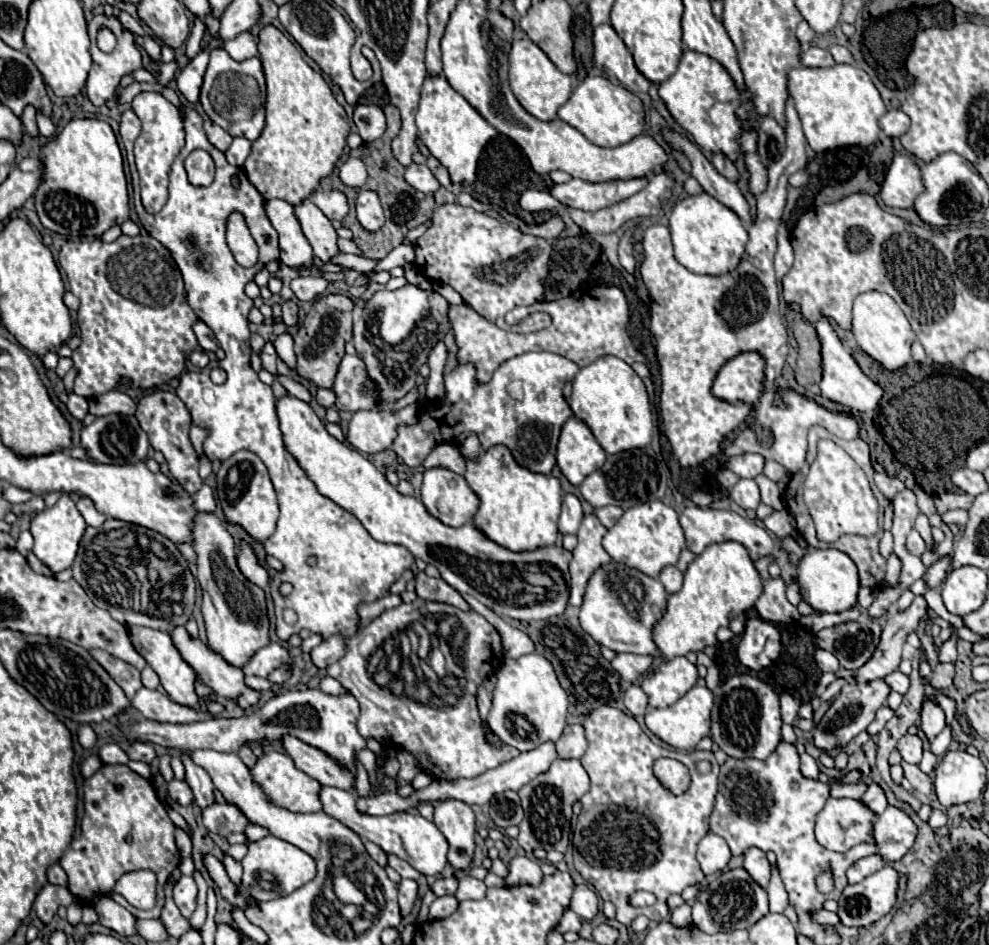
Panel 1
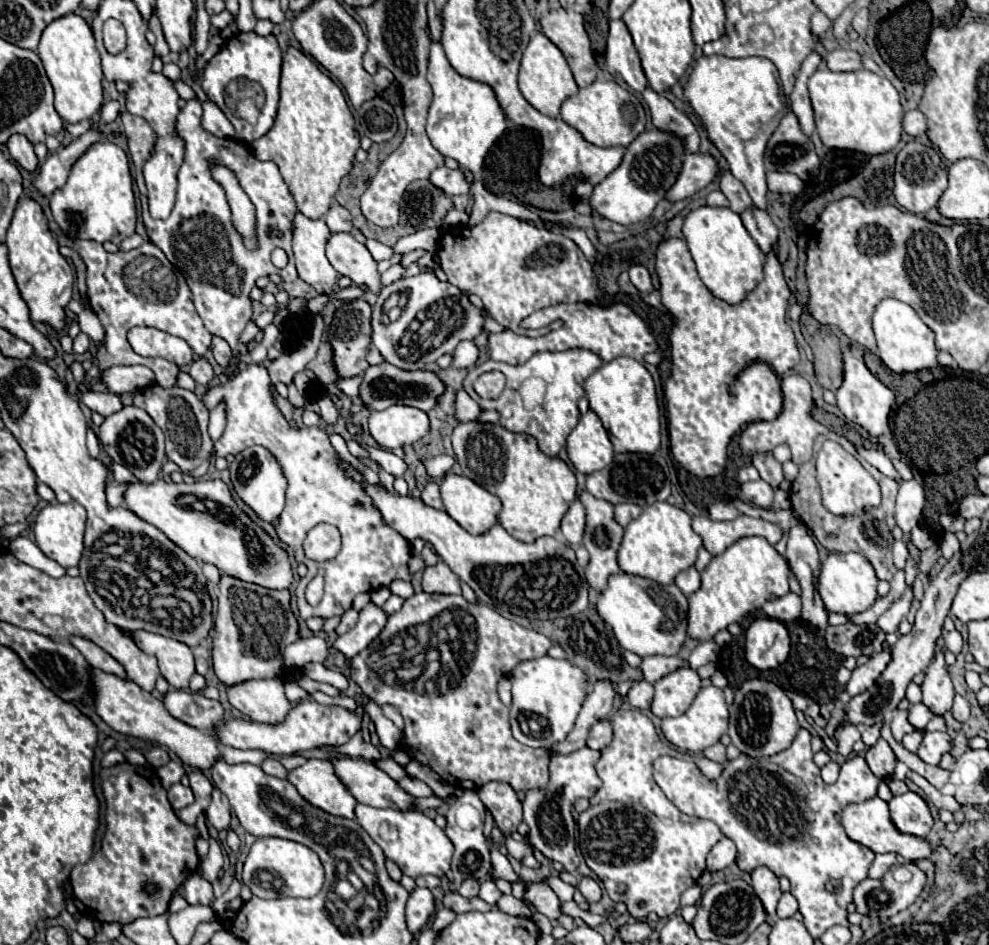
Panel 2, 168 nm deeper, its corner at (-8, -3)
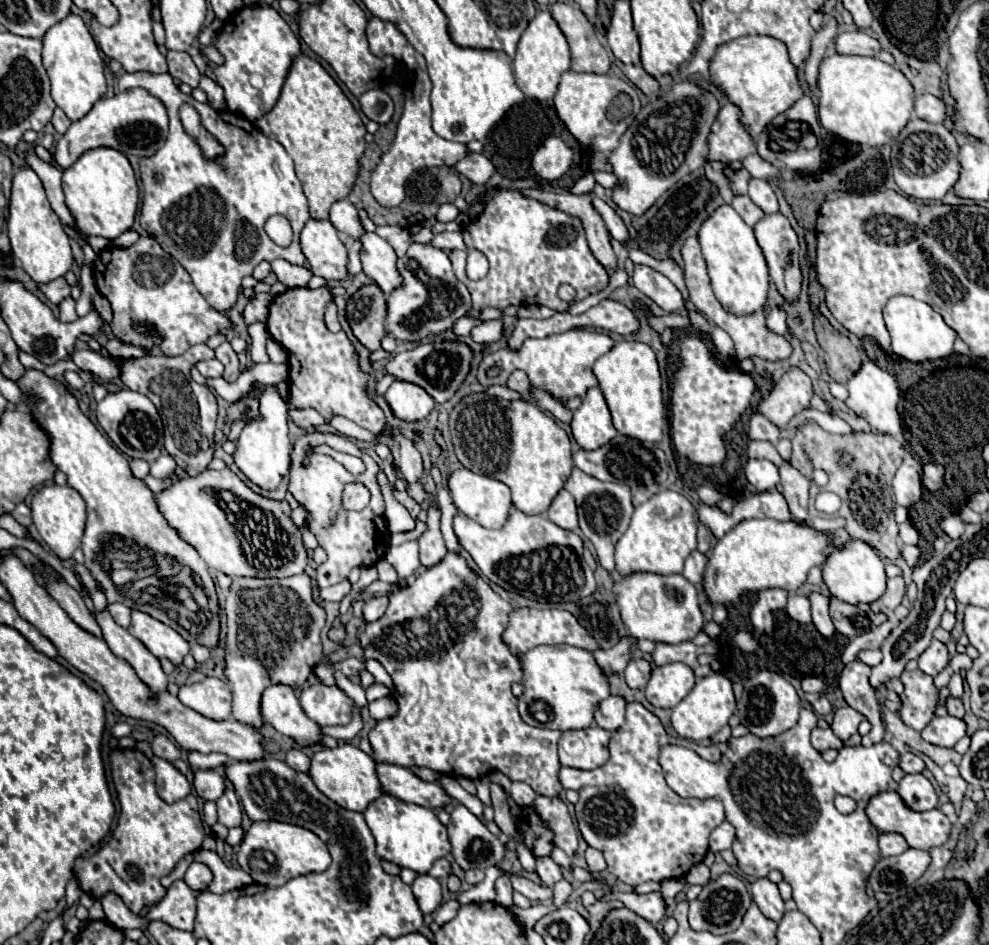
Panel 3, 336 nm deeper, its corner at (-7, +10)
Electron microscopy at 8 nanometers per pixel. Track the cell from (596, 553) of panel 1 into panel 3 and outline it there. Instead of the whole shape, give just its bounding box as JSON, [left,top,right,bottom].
[564,468,634,572]

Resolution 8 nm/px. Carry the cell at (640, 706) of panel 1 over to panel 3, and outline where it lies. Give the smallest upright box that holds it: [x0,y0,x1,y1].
[624,658,652,690]

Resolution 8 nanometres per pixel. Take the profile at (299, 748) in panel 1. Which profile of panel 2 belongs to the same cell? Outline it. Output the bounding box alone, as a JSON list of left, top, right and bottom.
[331,755,413,811]

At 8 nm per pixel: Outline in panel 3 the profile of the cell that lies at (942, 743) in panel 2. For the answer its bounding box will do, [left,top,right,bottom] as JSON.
[922,716,966,748]

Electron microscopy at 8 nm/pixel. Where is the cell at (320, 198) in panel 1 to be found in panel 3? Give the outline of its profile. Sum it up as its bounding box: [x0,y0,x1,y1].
[330,200,364,238]

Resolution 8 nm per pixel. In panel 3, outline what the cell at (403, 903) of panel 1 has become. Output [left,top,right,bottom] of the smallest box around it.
[412,876,442,914]

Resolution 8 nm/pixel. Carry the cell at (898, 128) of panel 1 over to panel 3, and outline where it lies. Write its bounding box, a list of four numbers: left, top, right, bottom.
[916,94,948,122]

